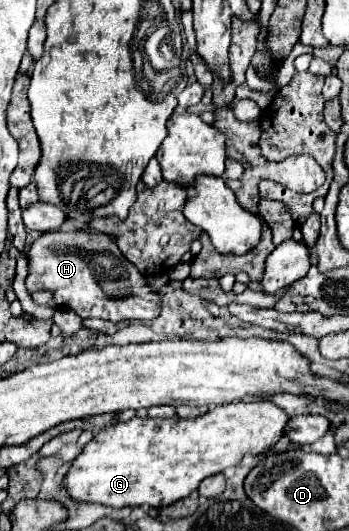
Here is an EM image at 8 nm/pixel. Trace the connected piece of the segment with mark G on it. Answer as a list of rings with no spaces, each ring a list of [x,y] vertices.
[[[253,401],[253,403],[229,403],[229,405],[219,405],[219,407],[207,411],[207,413],[201,415],[201,417],[195,417],[195,419],[181,419],[181,417],[171,417],[171,419],[151,419],[151,417],[145,417],[145,419],[141,419],[141,417],[131,417],[129,421],[117,421],[117,423],[113,423],[113,425],[101,429],[99,433],[95,433],[95,435],[91,437],[91,441],[81,449],[81,453],[79,453],[79,455],[75,457],[75,461],[69,465],[69,469],[67,469],[67,473],[65,473],[65,489],[67,489],[67,493],[71,491],[69,495],[71,495],[75,501],[83,501],[83,503],[101,503],[101,505],[113,507],[113,509],[127,507],[127,505],[137,507],[137,505],[145,505],[145,503],[151,505],[151,507],[167,507],[167,505],[171,505],[171,503],[175,503],[175,501],[187,497],[189,493],[193,493],[205,477],[215,475],[215,473],[223,473],[227,467],[239,465],[241,459],[245,457],[245,453],[259,455],[259,453],[265,451],[269,445],[273,445],[275,441],[279,441],[283,433],[285,433],[293,443],[297,443],[297,445],[307,445],[307,443],[311,445],[311,443],[319,441],[327,431],[329,431],[329,421],[327,421],[325,417],[321,417],[321,415],[293,415],[293,417],[287,421],[287,415],[285,415],[275,403],[271,403],[271,401]]]

